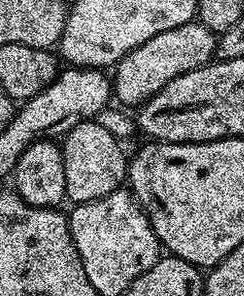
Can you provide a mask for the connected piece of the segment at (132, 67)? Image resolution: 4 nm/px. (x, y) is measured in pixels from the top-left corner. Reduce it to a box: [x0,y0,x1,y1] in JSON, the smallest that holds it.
[112,20,218,108]

